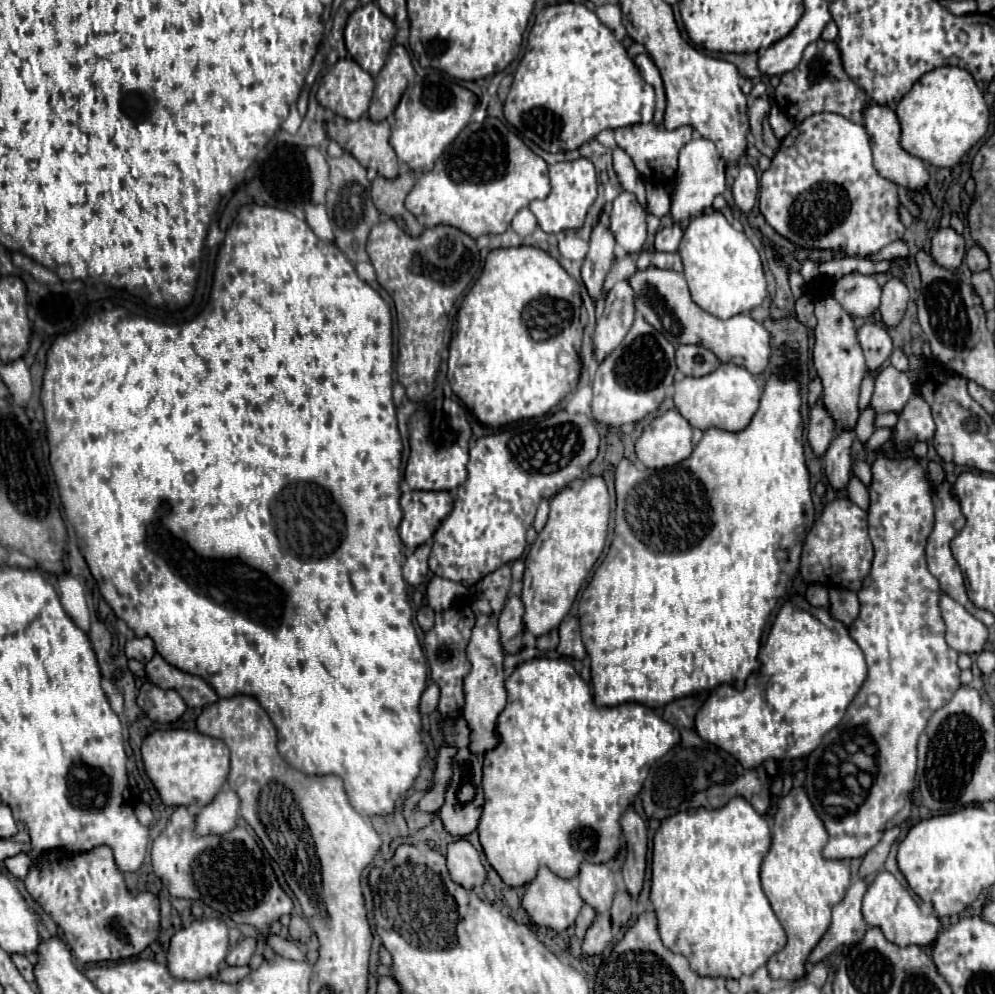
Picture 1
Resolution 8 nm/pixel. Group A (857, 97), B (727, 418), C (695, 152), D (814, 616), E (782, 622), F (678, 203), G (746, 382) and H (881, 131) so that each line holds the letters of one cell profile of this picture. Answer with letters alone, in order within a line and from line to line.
A
B G
C F
D E
H

